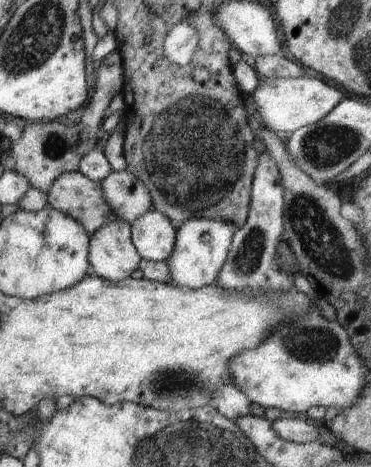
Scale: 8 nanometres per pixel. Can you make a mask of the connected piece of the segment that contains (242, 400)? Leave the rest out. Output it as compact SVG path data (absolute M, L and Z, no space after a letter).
M225 384L213 390L213 398L209 400L209 406L216 408L232 421L251 414L251 404L249 398L234 384Z

